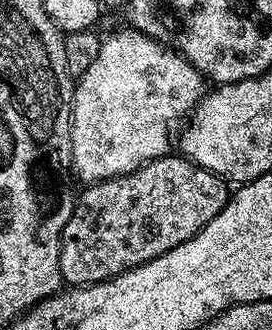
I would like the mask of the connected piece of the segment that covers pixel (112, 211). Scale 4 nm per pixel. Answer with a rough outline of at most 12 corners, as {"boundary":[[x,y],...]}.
{"boundary":[[183,155],[89,184],[60,236],[68,287],[186,243],[230,185]]}

